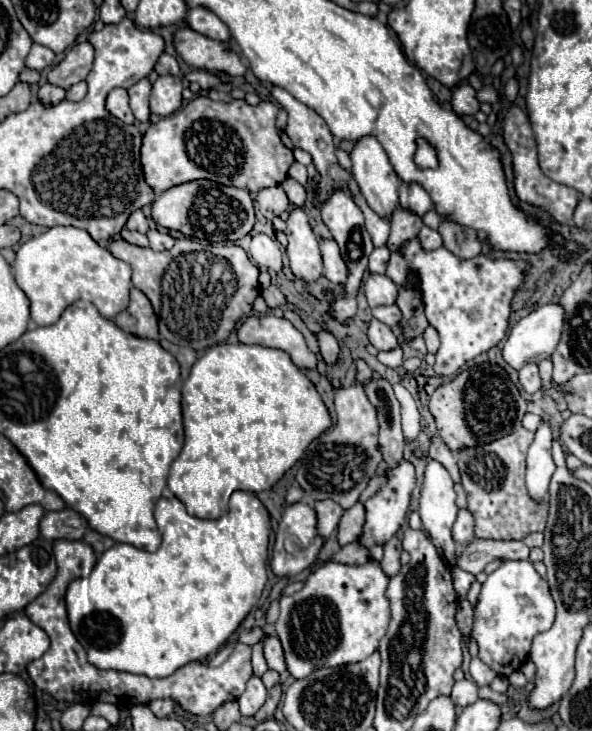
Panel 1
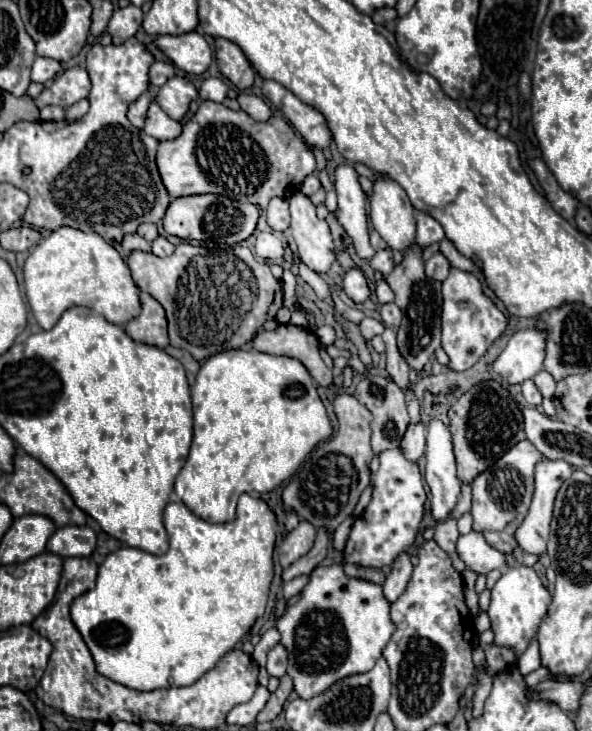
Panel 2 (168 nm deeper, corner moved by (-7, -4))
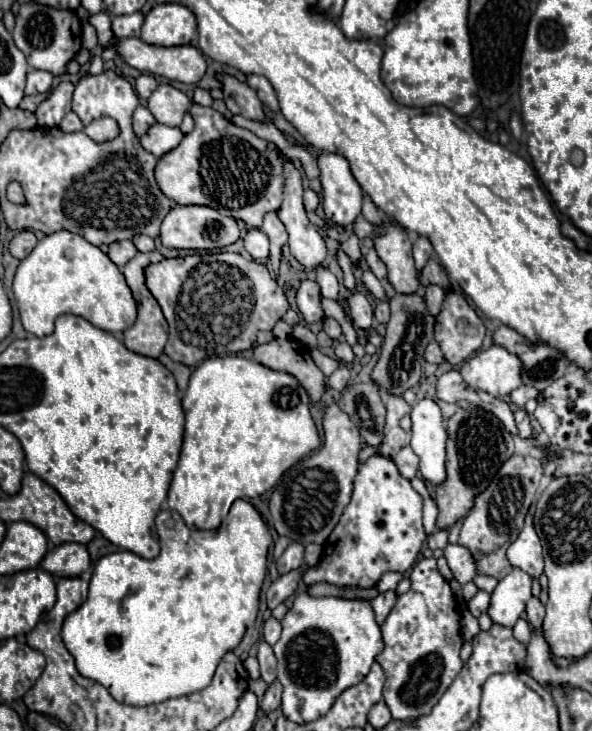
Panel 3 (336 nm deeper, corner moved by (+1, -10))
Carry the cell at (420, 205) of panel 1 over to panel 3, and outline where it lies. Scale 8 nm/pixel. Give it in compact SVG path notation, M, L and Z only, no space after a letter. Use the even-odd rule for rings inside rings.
M419 236L415 242L413 242L413 258L415 258L415 268L417 270L423 270L423 266L427 264L427 260L433 256L433 246L429 244L427 238Z

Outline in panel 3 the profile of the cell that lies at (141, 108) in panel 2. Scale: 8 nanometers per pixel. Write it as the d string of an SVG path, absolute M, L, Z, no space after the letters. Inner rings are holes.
M139 106L133 114L133 130L137 136L143 136L151 126L155 124L155 118L153 114L145 108L145 106Z

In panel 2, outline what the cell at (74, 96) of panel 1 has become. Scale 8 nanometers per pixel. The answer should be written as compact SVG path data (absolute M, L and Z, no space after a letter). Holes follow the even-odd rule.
M83 98L83 100L79 100L79 102L75 102L73 106L67 108L67 120L77 120L83 114L87 114L87 110L89 110L89 100Z

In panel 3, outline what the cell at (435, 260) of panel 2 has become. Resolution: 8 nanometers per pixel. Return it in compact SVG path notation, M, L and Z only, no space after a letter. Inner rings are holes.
M429 286L425 290L425 302L429 304L429 312L433 312L433 316L441 312L443 300L445 300L445 290L441 290L439 286Z

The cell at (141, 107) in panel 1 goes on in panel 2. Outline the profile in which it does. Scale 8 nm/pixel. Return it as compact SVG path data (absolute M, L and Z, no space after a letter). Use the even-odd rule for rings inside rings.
M153 100L149 104L149 110L147 110L143 132L153 136L153 138L157 138L157 140L173 140L173 138L177 138L181 134L181 124L171 120L161 110L161 106L157 106L157 102Z

